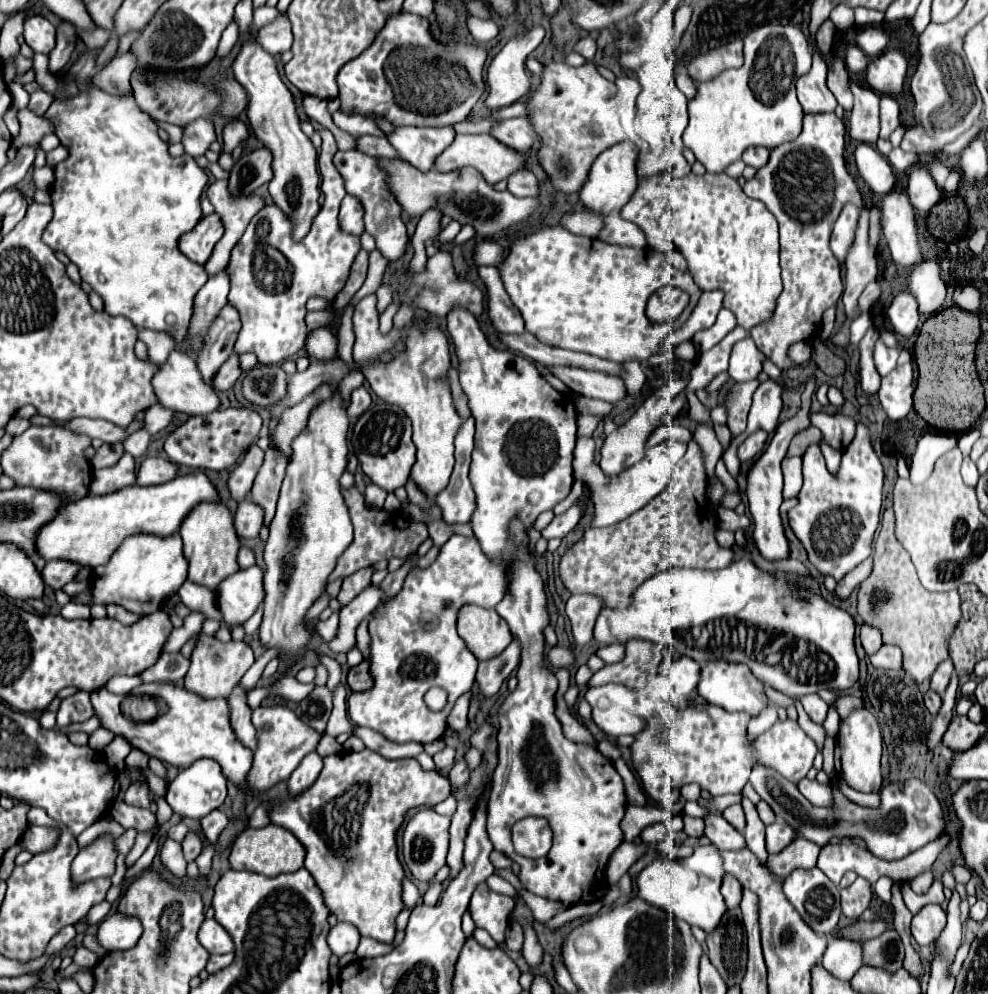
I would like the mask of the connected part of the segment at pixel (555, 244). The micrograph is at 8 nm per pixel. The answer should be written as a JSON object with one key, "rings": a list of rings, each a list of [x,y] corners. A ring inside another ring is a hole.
{"rings":[[[562,227],[540,229],[534,235],[516,241],[508,249],[508,257],[500,265],[500,271],[512,303],[520,309],[524,317],[526,331],[532,333],[538,341],[560,349],[590,353],[616,363],[626,363],[632,359],[648,361],[654,353],[658,353],[666,335],[674,329],[680,329],[686,323],[686,319],[690,317],[692,309],[696,309],[698,299],[702,295],[702,289],[696,285],[690,271],[680,271],[672,267],[668,257],[656,249],[610,245],[600,239],[574,235]],[[666,285],[674,285],[686,291],[690,295],[690,305],[674,323],[670,321],[664,325],[654,325],[646,317],[646,301],[650,299],[652,293],[656,293]]]}

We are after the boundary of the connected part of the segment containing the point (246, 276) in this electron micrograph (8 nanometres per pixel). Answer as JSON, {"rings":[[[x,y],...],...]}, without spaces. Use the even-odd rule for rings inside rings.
{"rings":[[[318,131],[322,137],[322,151],[318,155],[321,171],[321,190],[325,195],[324,205],[312,219],[310,231],[302,241],[292,237],[294,223],[276,205],[262,207],[246,227],[244,235],[232,249],[226,273],[230,277],[230,305],[240,313],[242,329],[238,333],[234,353],[254,353],[258,363],[276,365],[288,357],[294,357],[306,339],[306,301],[310,295],[334,299],[348,281],[352,263],[360,251],[360,237],[342,231],[338,223],[340,203],[346,195],[344,179],[332,165],[336,139],[330,131]],[[258,227],[258,237],[256,237]]]}

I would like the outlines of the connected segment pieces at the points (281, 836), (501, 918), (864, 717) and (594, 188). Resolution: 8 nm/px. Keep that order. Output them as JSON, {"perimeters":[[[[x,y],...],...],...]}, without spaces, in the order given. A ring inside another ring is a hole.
{"perimeters":[[[[270,823],[268,827],[262,827],[262,829],[250,829],[250,827],[244,829],[234,841],[228,863],[234,871],[246,869],[246,871],[254,871],[266,877],[276,877],[280,873],[292,873],[300,869],[304,865],[304,855],[306,851],[302,843],[288,829]]],[[[480,883],[470,899],[470,915],[476,927],[486,929],[490,937],[502,945],[506,939],[508,919],[515,907],[514,900],[508,895],[492,891],[486,883]]],[[[854,711],[840,721],[840,733],[836,739],[836,771],[856,791],[872,793],[882,785],[882,735],[876,717],[868,711]]],[[[626,139],[626,141],[620,141],[612,147],[608,147],[606,151],[602,151],[596,157],[594,165],[590,167],[588,181],[584,183],[584,187],[580,191],[580,199],[582,199],[584,207],[594,209],[596,213],[616,213],[616,211],[620,211],[620,207],[624,207],[630,201],[632,193],[638,187],[636,161],[638,161],[640,151],[644,151],[644,149],[648,149],[648,145],[644,141]]]]}

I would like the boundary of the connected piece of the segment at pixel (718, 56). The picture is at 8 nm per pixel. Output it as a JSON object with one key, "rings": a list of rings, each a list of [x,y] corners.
{"rings":[[[742,41],[728,43],[726,47],[718,47],[706,55],[700,55],[692,59],[688,65],[688,73],[694,81],[702,83],[708,79],[716,79],[722,71],[726,69],[738,69],[744,63],[744,53],[742,53]]]}

